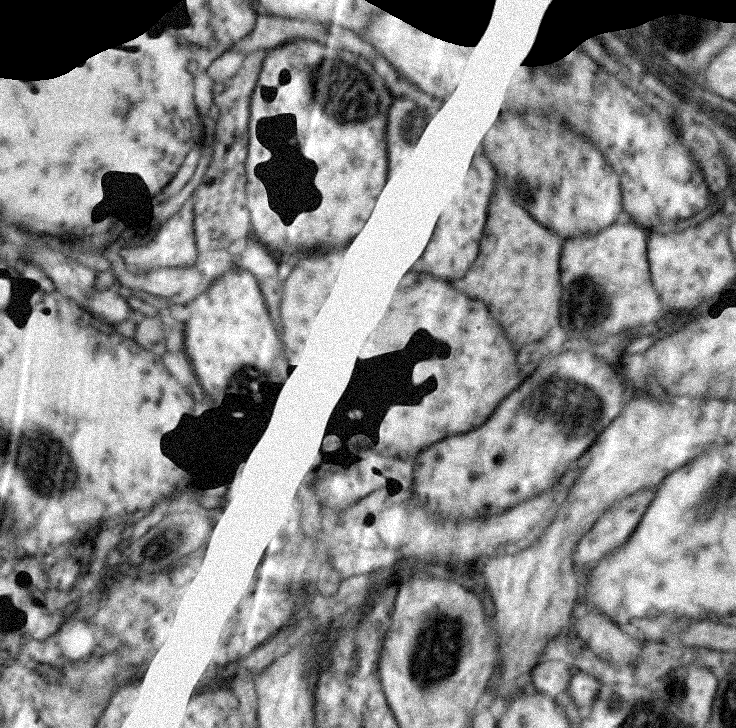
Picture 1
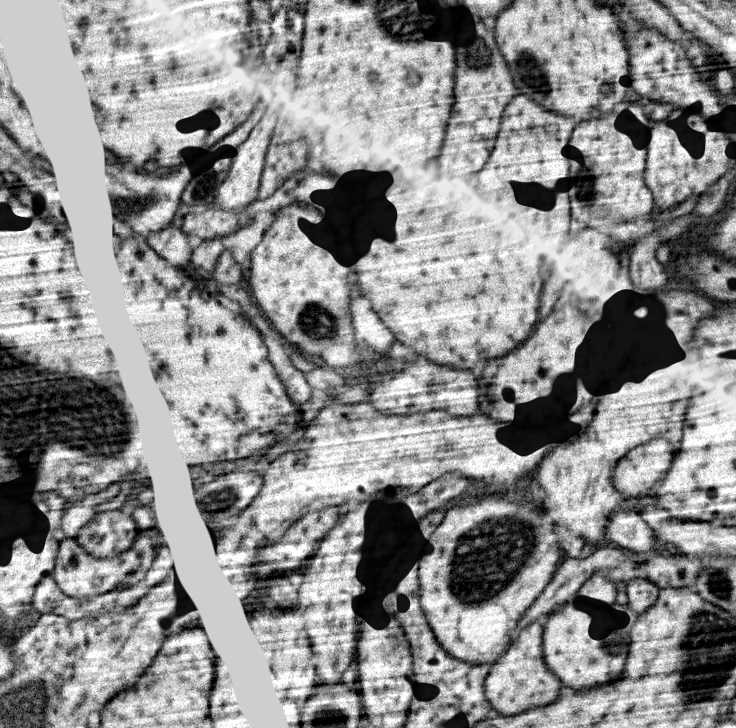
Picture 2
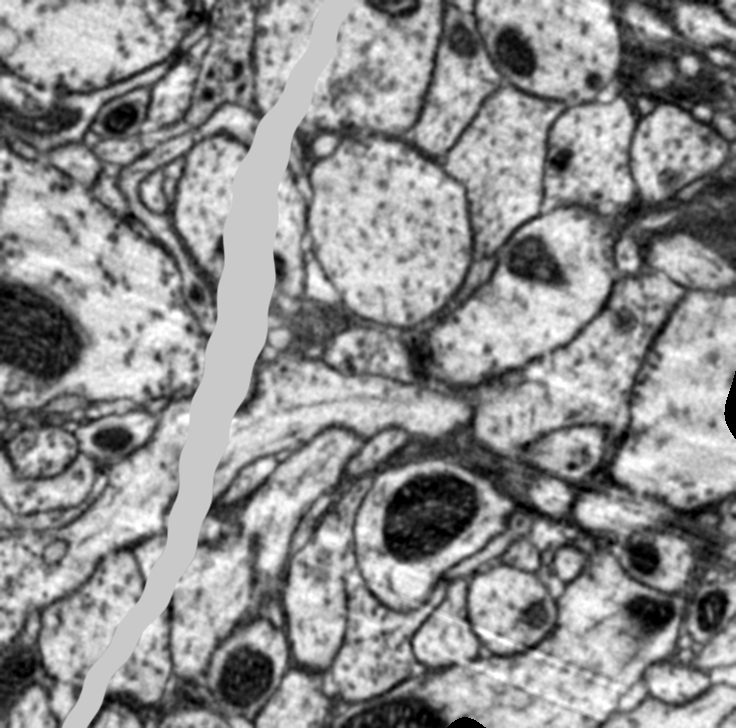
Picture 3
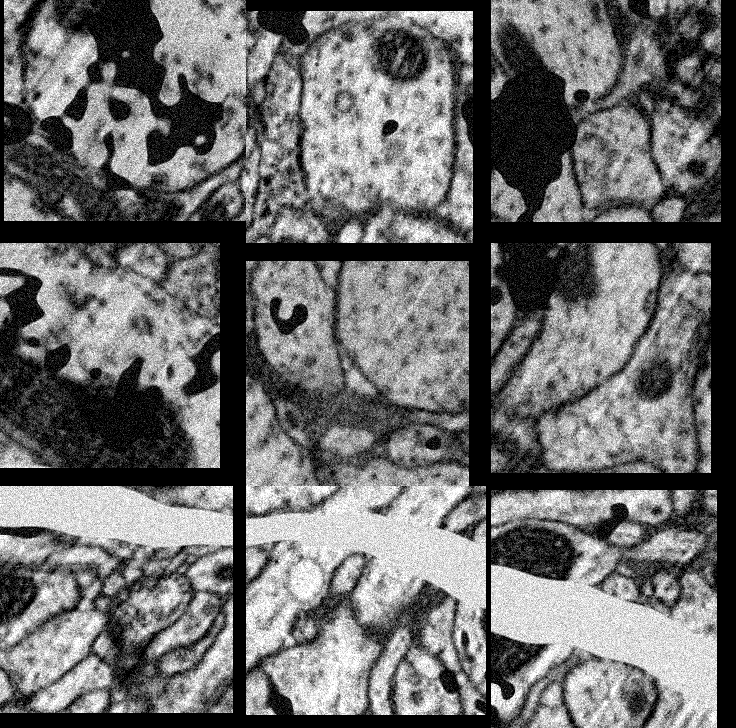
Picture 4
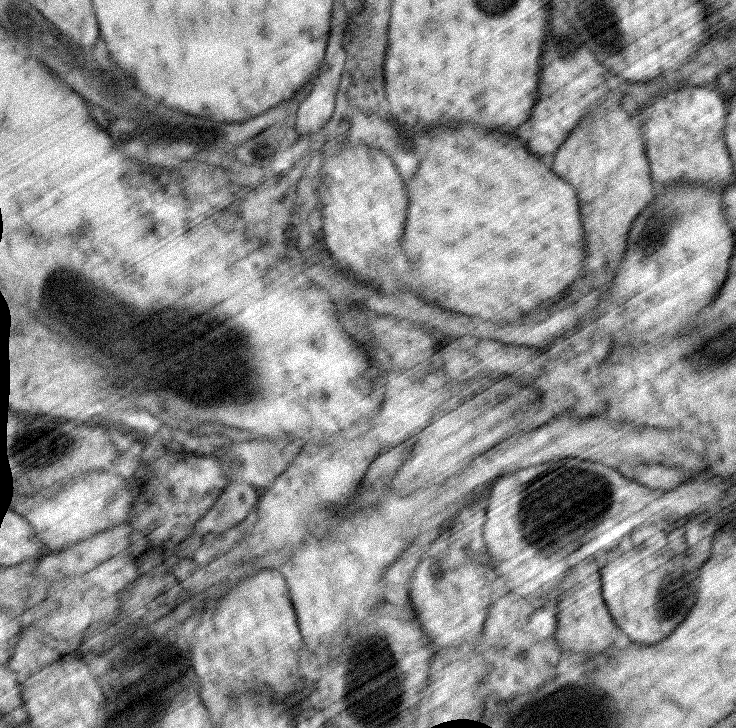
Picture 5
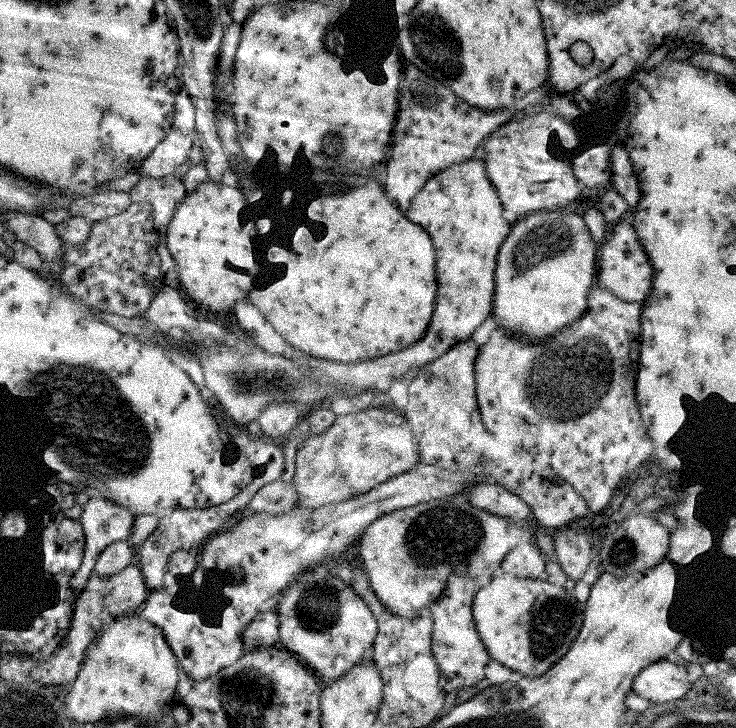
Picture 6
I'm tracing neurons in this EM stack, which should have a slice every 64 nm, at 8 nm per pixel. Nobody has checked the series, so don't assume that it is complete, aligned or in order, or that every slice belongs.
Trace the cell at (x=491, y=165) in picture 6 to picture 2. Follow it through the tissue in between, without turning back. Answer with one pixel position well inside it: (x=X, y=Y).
(x=607, y=157)

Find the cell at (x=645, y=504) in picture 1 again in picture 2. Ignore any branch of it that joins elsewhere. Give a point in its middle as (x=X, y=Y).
(x=641, y=469)

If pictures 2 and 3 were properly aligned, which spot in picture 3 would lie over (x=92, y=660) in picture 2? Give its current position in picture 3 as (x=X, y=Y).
(x=33, y=575)

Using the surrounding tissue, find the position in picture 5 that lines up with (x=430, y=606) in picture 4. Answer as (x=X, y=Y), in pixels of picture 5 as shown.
(x=461, y=503)

